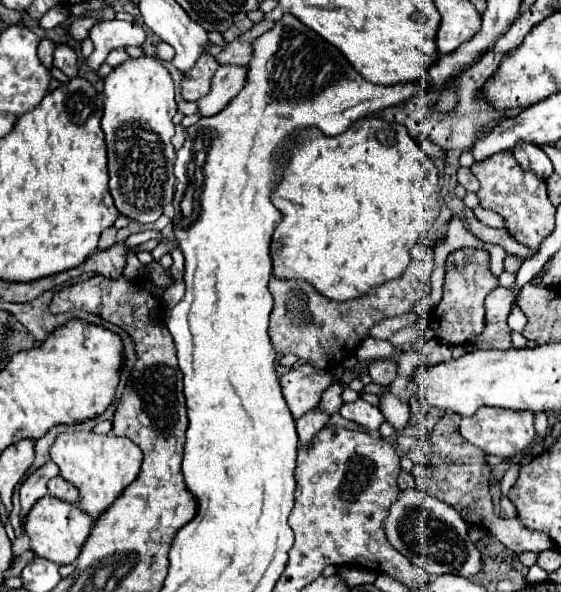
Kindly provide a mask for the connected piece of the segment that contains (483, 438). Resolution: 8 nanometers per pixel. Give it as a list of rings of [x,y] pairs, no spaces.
[[[483,407],[473,417],[465,417],[461,421],[459,431],[469,443],[483,449],[487,455],[499,455],[505,459],[519,455],[535,439],[535,427],[533,427],[533,413],[531,411],[513,411],[513,409],[497,409],[497,407]]]

